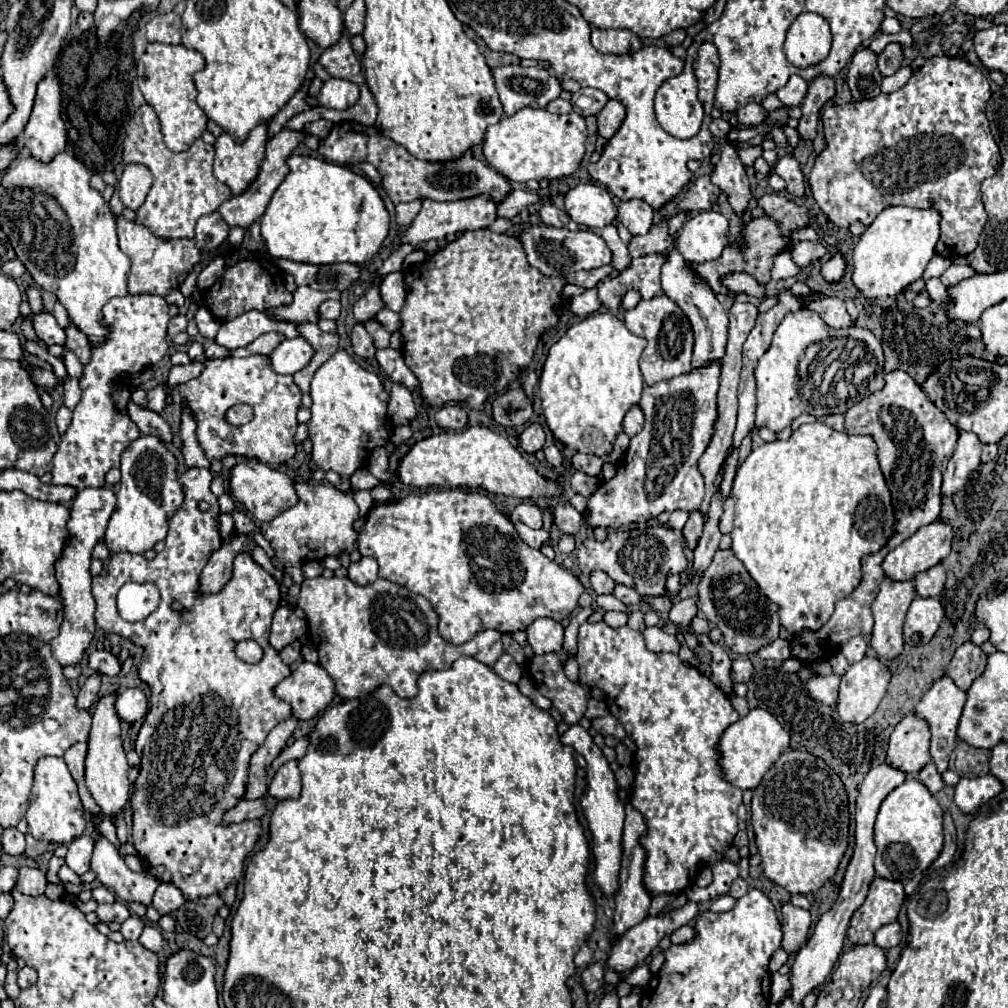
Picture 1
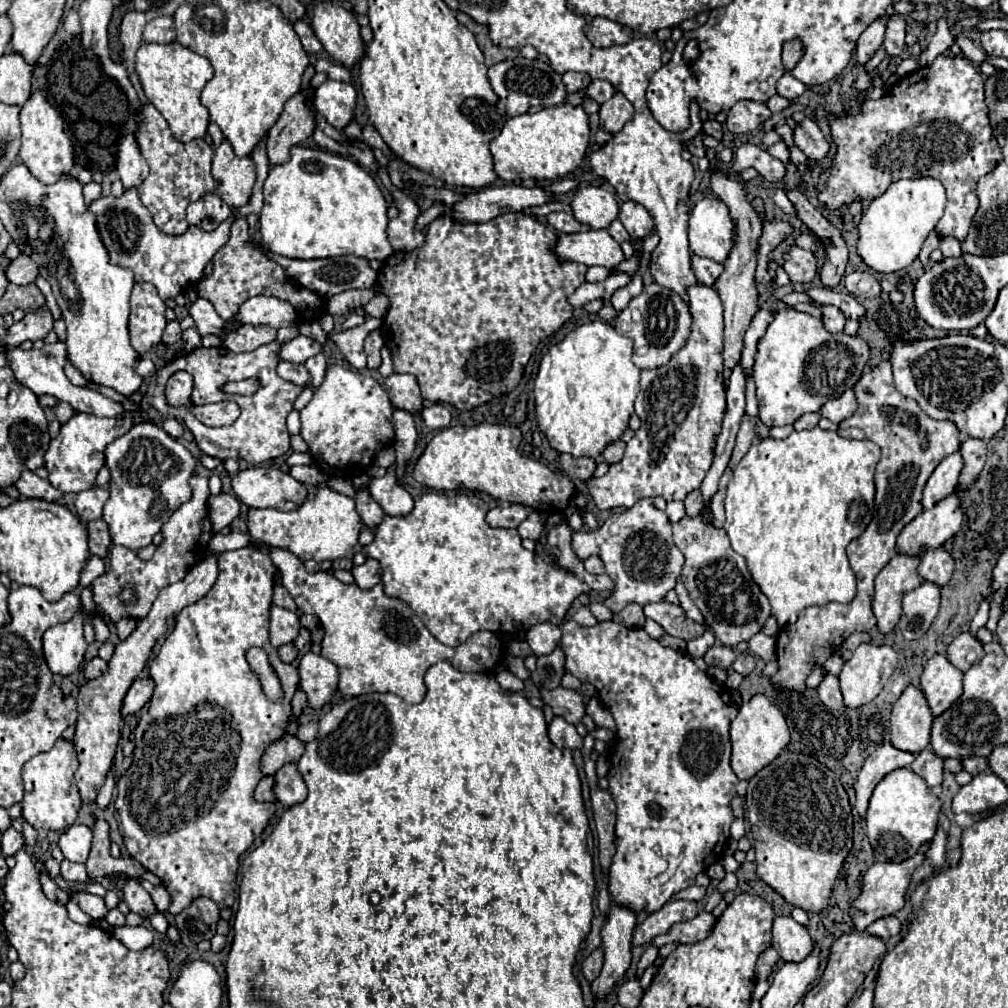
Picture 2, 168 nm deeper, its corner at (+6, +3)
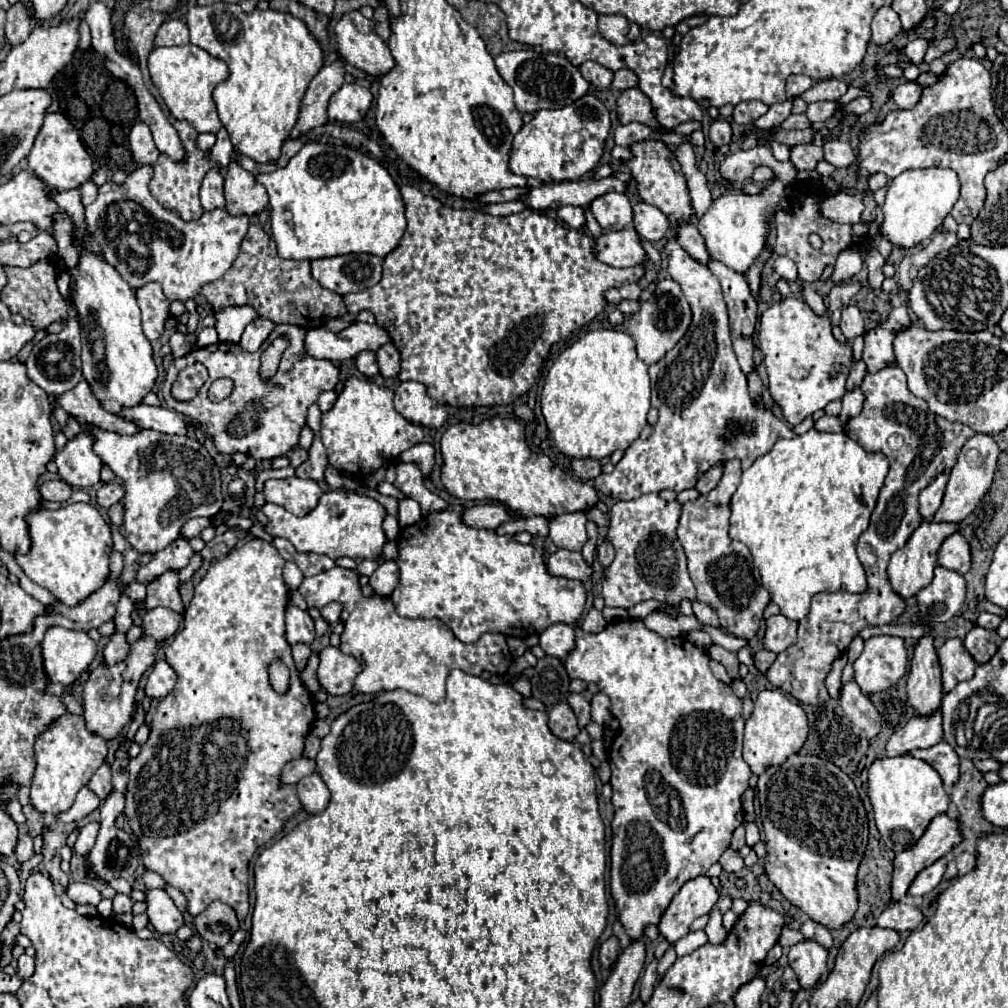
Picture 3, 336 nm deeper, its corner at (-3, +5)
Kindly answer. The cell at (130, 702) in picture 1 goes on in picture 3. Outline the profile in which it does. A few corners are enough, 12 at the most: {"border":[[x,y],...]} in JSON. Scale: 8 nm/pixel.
{"border":[[157,660],[145,694],[165,698],[177,682],[167,660]]}

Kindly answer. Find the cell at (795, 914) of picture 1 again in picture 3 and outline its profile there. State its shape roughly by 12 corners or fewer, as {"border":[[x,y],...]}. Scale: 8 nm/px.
{"border":[[813,940],[789,950],[801,988],[827,972],[827,950]]}

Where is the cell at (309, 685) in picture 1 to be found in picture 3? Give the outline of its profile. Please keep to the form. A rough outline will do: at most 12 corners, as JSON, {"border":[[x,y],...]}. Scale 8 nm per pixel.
{"border":[[335,646],[321,650],[319,684],[331,696],[353,690],[361,664]]}

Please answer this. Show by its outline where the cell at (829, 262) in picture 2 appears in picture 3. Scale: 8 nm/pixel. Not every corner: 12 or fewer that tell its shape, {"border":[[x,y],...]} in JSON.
{"border":[[835,284],[829,292],[829,320],[839,326],[841,310],[859,286]]}

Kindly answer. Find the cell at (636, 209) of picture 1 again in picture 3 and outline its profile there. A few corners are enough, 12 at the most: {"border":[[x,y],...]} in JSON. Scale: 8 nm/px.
{"border":[[633,206],[633,228],[645,240],[667,236],[671,222],[657,206]]}

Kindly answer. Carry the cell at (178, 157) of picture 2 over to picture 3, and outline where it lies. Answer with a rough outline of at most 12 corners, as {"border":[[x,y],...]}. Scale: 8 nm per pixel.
{"border":[[173,120],[185,162],[165,154],[155,164],[151,194],[183,220],[203,214],[199,186],[213,166],[197,150],[189,122]]}

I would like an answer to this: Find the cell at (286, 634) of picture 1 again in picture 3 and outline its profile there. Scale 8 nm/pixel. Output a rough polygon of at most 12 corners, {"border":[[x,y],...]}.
{"border":[[289,604],[287,642],[311,644],[313,620],[307,610]]}

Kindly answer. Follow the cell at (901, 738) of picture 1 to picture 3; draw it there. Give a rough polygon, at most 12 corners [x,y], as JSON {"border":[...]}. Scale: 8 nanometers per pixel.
{"border":[[933,636],[915,644],[907,696],[915,714],[941,706]]}

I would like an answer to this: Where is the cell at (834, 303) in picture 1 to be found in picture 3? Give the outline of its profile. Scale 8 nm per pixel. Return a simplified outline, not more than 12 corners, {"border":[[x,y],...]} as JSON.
{"border":[[855,304],[843,308],[841,324],[845,338],[865,332],[863,314]]}

